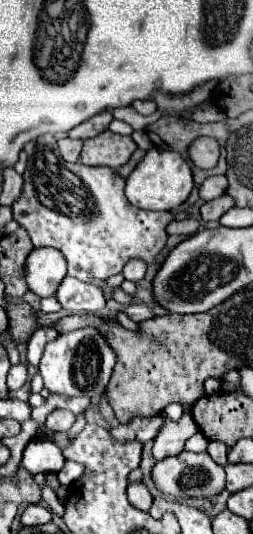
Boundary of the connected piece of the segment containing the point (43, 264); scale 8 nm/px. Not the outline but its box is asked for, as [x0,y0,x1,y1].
[26,249,66,297]

